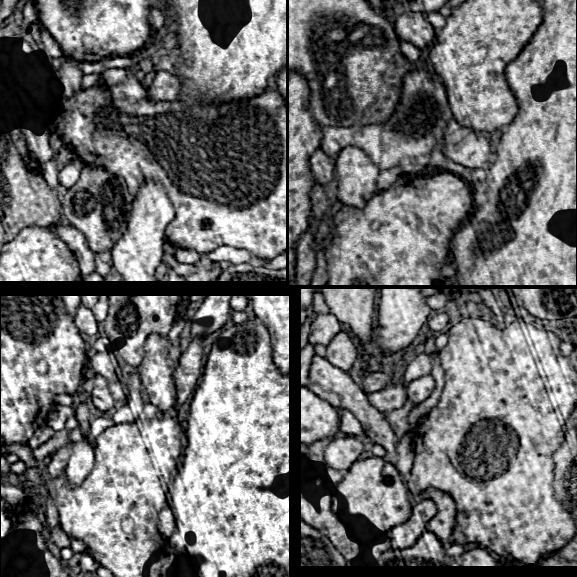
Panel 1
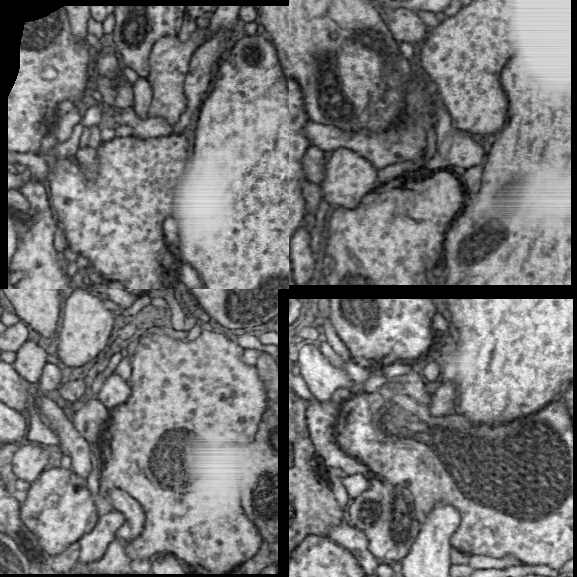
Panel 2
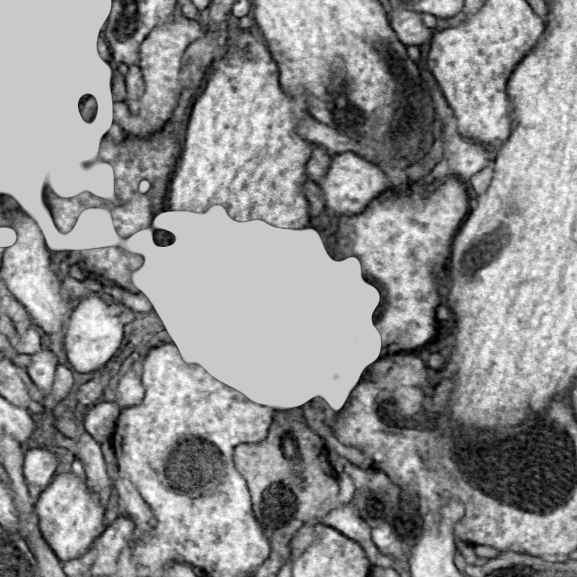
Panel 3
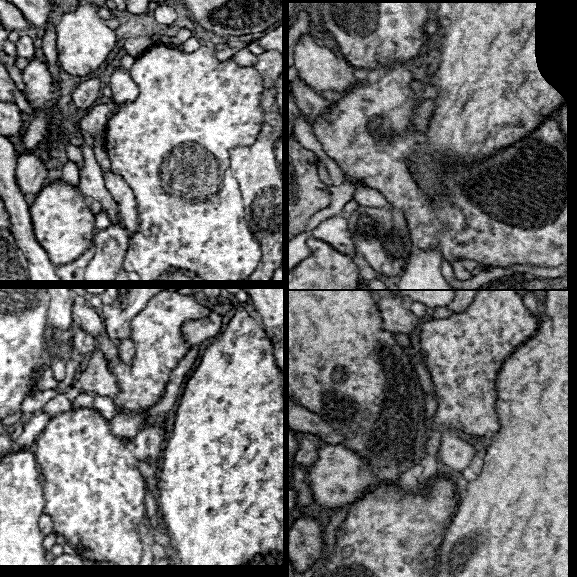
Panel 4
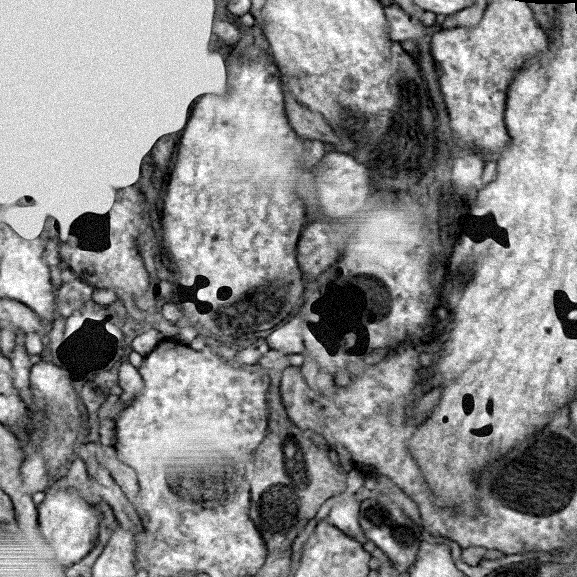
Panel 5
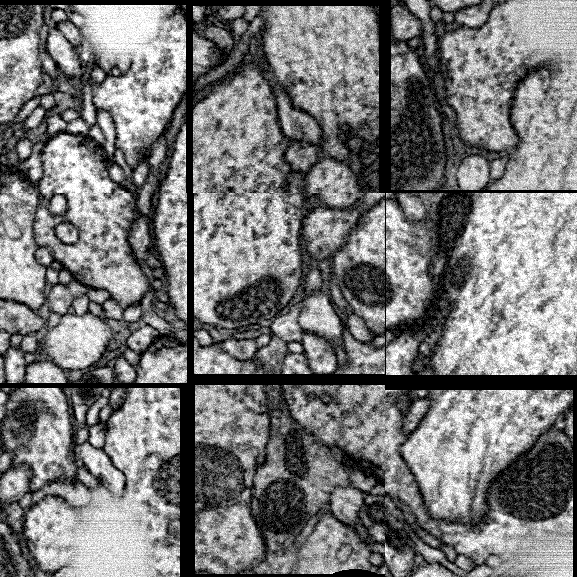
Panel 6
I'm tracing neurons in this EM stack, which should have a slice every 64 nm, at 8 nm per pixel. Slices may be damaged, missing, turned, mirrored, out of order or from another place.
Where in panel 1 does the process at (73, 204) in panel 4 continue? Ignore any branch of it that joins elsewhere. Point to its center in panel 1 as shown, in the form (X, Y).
(372, 499)

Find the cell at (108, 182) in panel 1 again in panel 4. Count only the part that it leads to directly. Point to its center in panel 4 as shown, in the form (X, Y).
(381, 236)

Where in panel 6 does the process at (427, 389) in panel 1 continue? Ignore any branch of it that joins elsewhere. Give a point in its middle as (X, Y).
(125, 373)

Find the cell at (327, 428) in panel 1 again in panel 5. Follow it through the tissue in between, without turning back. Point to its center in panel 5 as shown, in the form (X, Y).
(10, 410)

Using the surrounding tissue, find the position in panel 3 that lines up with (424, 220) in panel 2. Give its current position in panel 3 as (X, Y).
(431, 224)

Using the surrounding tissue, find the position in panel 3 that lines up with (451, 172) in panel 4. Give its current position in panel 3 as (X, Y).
(462, 458)

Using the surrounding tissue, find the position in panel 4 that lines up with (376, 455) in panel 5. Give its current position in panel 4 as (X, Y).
(365, 169)

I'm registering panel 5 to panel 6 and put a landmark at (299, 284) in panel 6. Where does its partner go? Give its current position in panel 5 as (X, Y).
(297, 296)

